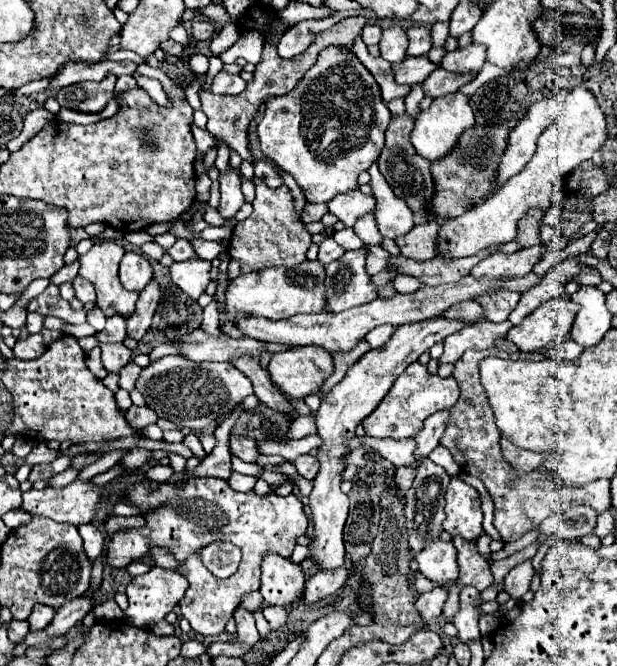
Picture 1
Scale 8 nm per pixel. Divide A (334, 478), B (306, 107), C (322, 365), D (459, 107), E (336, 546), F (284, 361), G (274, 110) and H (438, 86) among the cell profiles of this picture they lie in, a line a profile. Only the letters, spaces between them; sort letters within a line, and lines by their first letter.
A E
B G
C F
D
H

